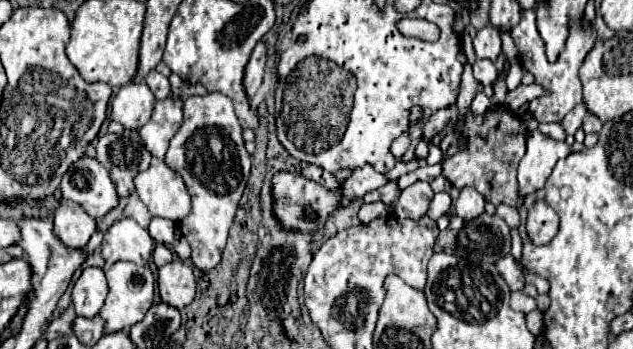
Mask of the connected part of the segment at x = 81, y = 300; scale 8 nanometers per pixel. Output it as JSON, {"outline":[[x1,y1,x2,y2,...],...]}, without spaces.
{"outline":[[96,267,84,269,72,289,72,305,76,309,76,315,84,319,92,319,94,315,98,315,106,295,108,295,108,283,104,271]]}

